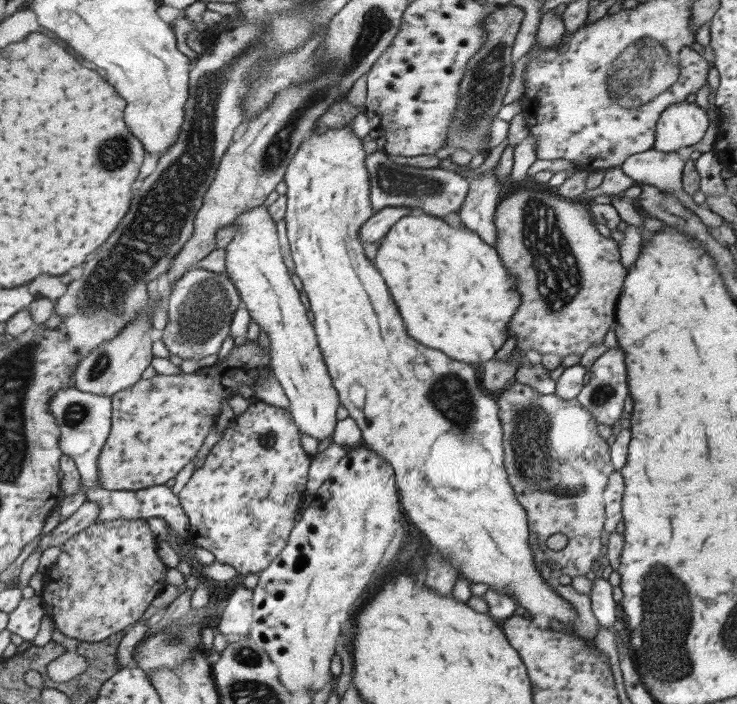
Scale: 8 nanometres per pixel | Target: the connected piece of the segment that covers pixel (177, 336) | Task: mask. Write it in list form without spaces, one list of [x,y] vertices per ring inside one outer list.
[[[197,268],[175,282],[168,300],[168,324],[162,334],[164,346],[170,355],[200,360],[216,354],[222,347],[241,298],[226,272],[214,273]]]

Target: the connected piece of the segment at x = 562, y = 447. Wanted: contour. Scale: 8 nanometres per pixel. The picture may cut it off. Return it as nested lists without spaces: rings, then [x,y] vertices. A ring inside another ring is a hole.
[[[518,381],[510,382],[504,392],[498,396],[497,405],[499,408],[499,417],[503,428],[503,442],[504,442],[504,464],[506,464],[506,472],[508,472],[509,482],[514,489],[516,500],[524,507],[527,514],[529,532],[534,532],[538,536],[538,550],[542,550],[544,554],[548,556],[548,563],[558,564],[563,574],[568,574],[571,578],[575,576],[585,576],[590,572],[592,562],[594,562],[596,556],[602,552],[602,530],[606,520],[605,517],[605,491],[609,476],[613,472],[614,467],[610,460],[610,443],[611,440],[606,440],[602,436],[598,435],[597,420],[593,418],[591,412],[588,412],[576,399],[564,400],[556,396],[555,393],[549,395],[543,395],[539,393],[535,388],[522,384]],[[552,534],[564,534],[568,538],[567,545],[558,551],[548,549],[546,546],[546,540],[552,536]]]

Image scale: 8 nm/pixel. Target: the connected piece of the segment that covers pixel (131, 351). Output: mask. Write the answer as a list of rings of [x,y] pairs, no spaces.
[[[149,299],[149,306],[141,310],[131,322],[110,341],[104,341],[102,345],[94,348],[92,352],[79,361],[73,372],[71,385],[84,393],[101,394],[112,397],[117,392],[129,389],[136,384],[142,373],[151,365],[152,359],[152,326],[153,301]]]

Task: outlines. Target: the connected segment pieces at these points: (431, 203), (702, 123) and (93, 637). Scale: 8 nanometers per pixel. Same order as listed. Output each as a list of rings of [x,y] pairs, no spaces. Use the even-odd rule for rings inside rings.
[[[375,151],[366,157],[366,168],[370,177],[370,206],[373,212],[386,207],[408,207],[415,213],[425,213],[440,219],[458,213],[466,201],[469,180],[463,174],[446,169],[418,168],[392,160],[388,154]]]
[[[687,101],[671,104],[660,114],[655,128],[654,149],[674,152],[702,140],[708,130],[707,109]]]
[[[144,518],[116,519],[94,522],[71,536],[62,546],[61,555],[44,571],[45,582],[40,597],[55,626],[66,636],[82,642],[100,642],[123,631],[144,614],[146,608],[167,586],[168,567],[161,561],[160,542]]]

